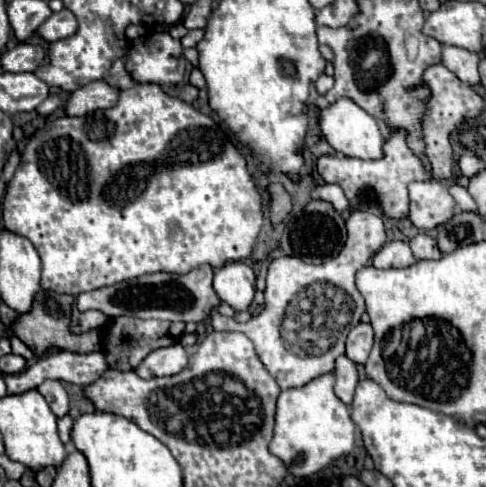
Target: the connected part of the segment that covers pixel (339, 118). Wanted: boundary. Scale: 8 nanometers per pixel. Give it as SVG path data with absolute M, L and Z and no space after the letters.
M339 99L321 111L321 131L327 143L345 157L357 157L357 159L381 159L383 157L385 141L383 141L383 135L375 117L371 117L351 99Z

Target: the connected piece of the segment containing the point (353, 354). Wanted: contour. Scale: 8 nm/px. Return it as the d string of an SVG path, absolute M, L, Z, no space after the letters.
M359 323L347 335L347 357L359 365L365 365L373 347L373 329L369 323Z

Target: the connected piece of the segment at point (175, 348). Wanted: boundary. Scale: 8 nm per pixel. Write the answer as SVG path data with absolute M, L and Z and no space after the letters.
M171 345L171 347L163 347L157 349L153 353L149 353L141 365L135 369L135 373L143 379L151 379L151 377L169 377L169 375L177 375L179 371L183 371L187 367L187 351L183 349L183 345Z

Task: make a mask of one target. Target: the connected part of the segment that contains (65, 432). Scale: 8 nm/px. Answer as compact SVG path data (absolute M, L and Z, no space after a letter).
M69 415L59 419L59 437L65 445L71 441L71 427L73 427L73 419Z

